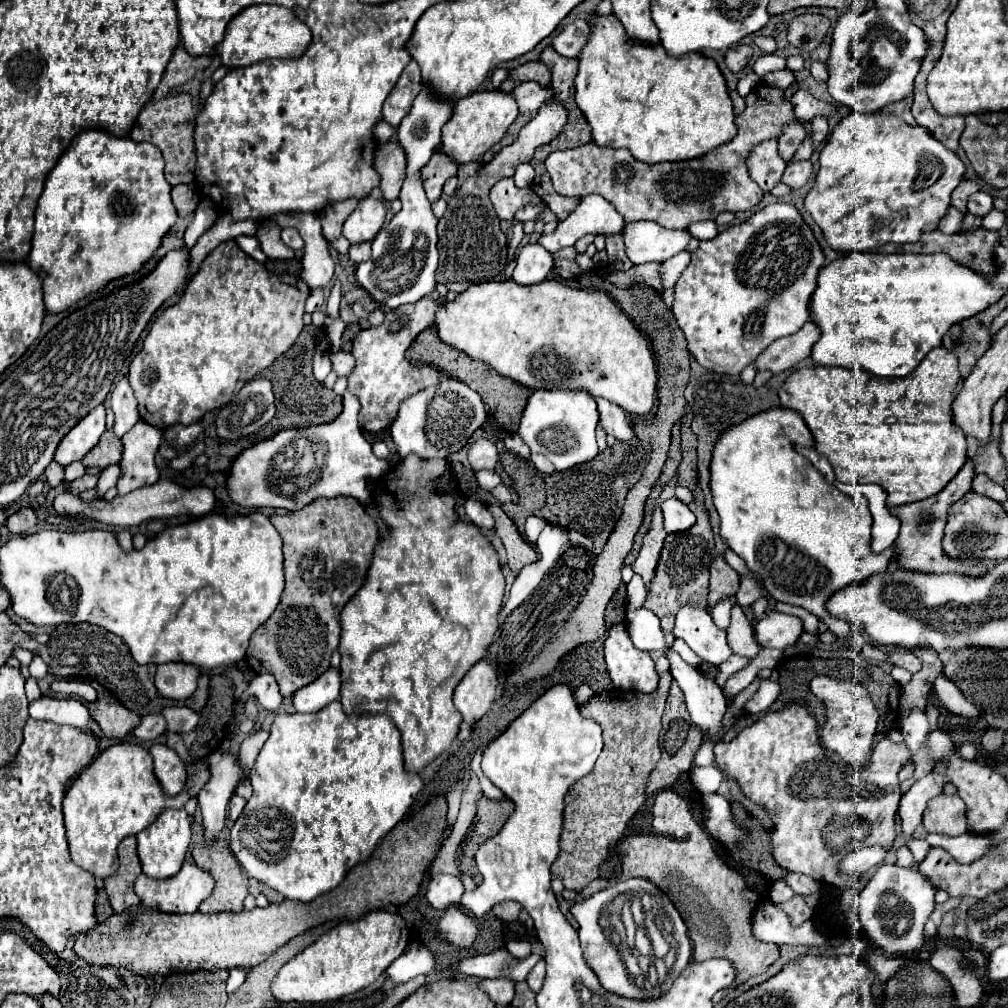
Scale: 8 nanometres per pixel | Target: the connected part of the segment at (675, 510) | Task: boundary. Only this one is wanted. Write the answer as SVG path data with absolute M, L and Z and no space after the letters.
M666 499L662 505L666 533L688 531L696 523L696 515L680 499Z

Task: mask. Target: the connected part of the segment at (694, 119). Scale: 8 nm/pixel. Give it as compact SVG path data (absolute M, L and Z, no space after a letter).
M594 15L594 21L588 21L588 25L590 35L578 55L580 67L574 79L574 97L592 127L592 139L600 147L624 147L644 163L686 161L720 147L736 135L732 101L714 59L704 57L702 53L672 57L662 45L636 43L628 39L622 23L614 15Z

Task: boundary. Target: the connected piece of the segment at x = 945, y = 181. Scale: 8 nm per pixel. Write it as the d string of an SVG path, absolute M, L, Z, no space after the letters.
M852 111L848 117L844 117L834 127L828 143L824 145L824 149L820 153L820 169L818 169L814 187L806 195L806 209L810 211L810 215L814 217L814 221L818 223L818 227L822 229L824 239L836 251L845 253L865 252L870 251L872 247L880 247L884 243L916 243L922 233L936 229L938 221L944 217L946 209L950 207L950 195L956 189L956 185L962 181L962 175L964 175L964 163L962 163L962 159L954 151L946 149L938 139L932 139L932 135L930 135L930 131L926 127L920 127L920 125L912 127L912 125L904 123L900 117L896 117L896 115L884 115L884 113L878 113L878 111L876 113L868 113L868 115Z

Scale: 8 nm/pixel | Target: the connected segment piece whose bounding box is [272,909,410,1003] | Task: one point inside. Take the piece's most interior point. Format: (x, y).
(348, 958)

